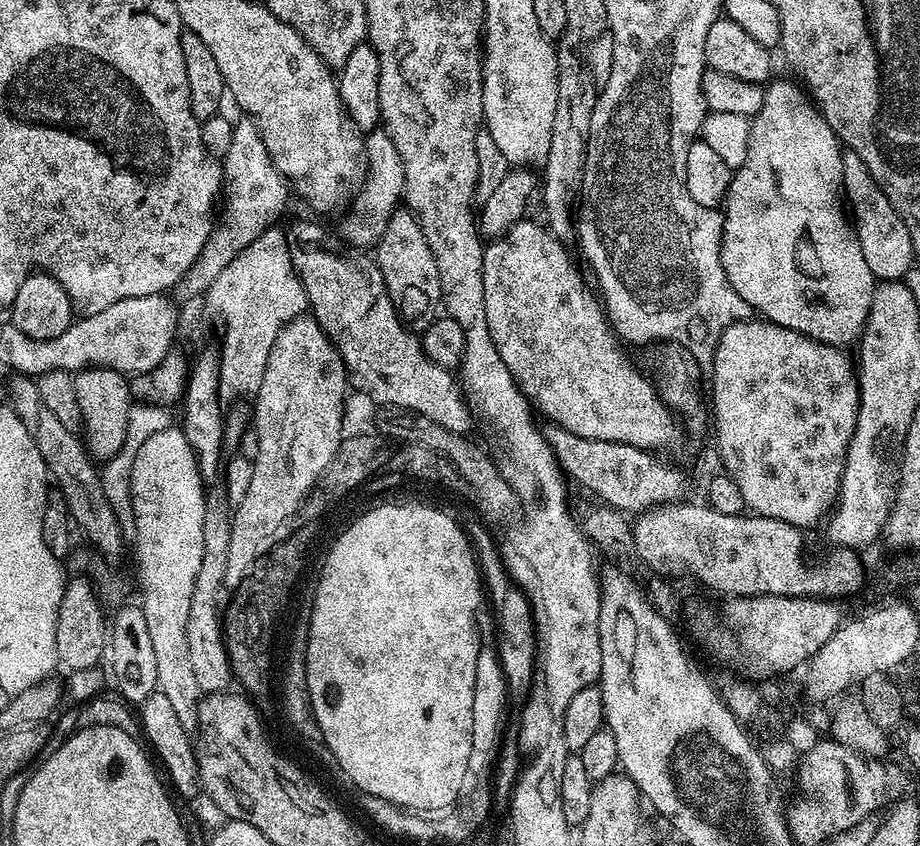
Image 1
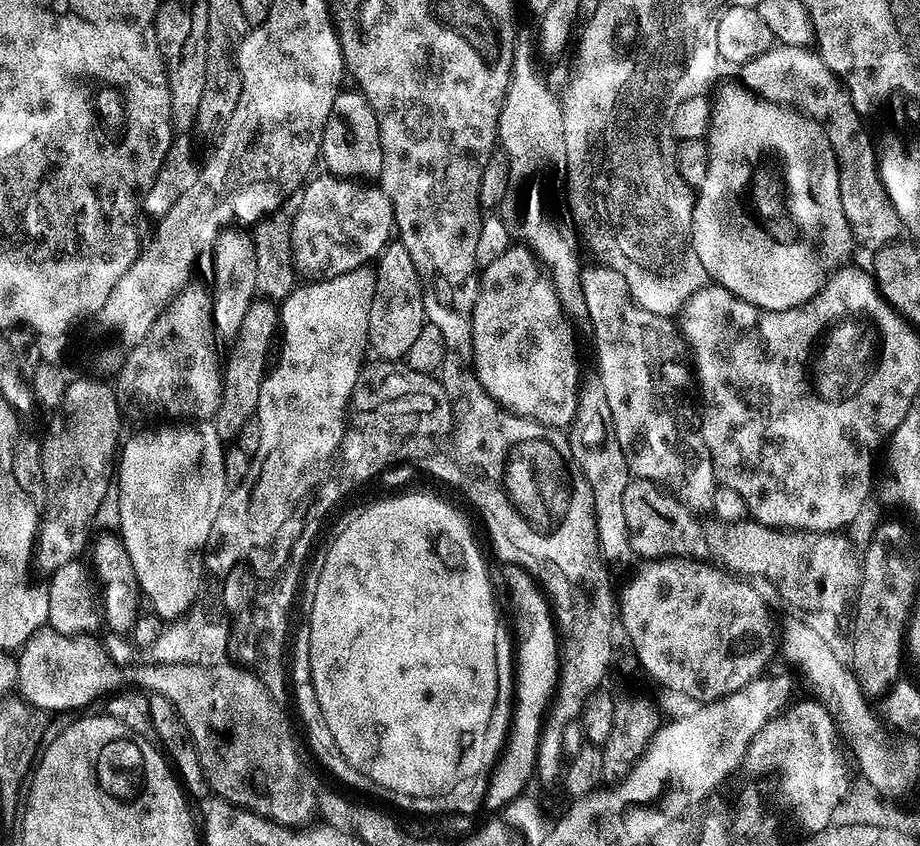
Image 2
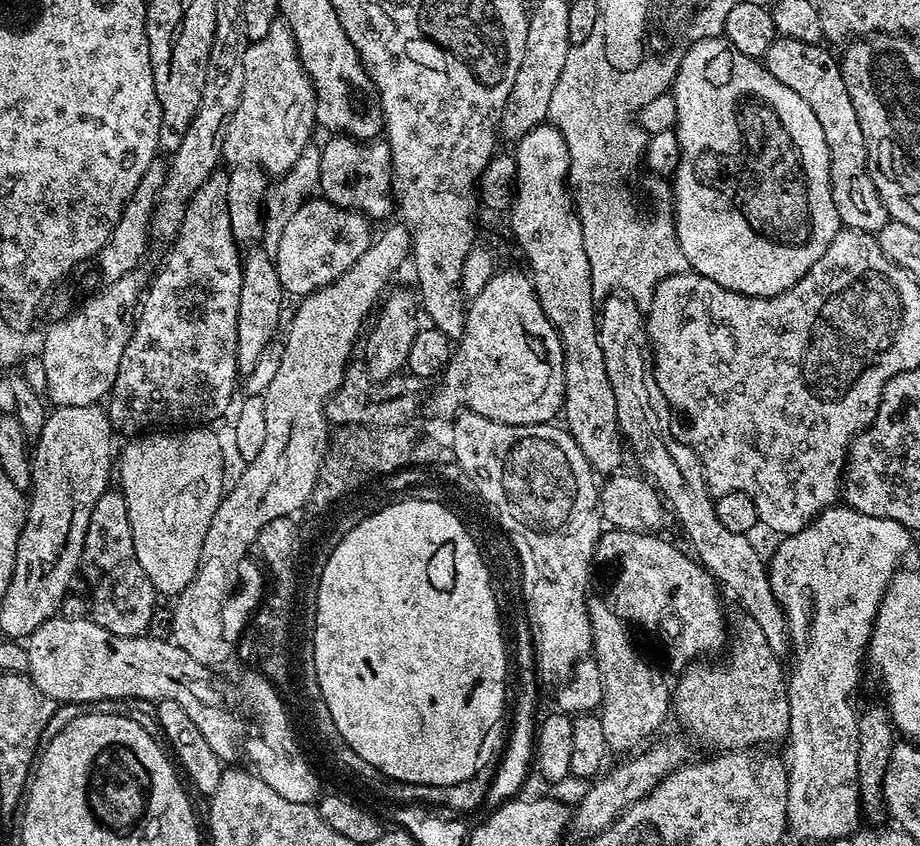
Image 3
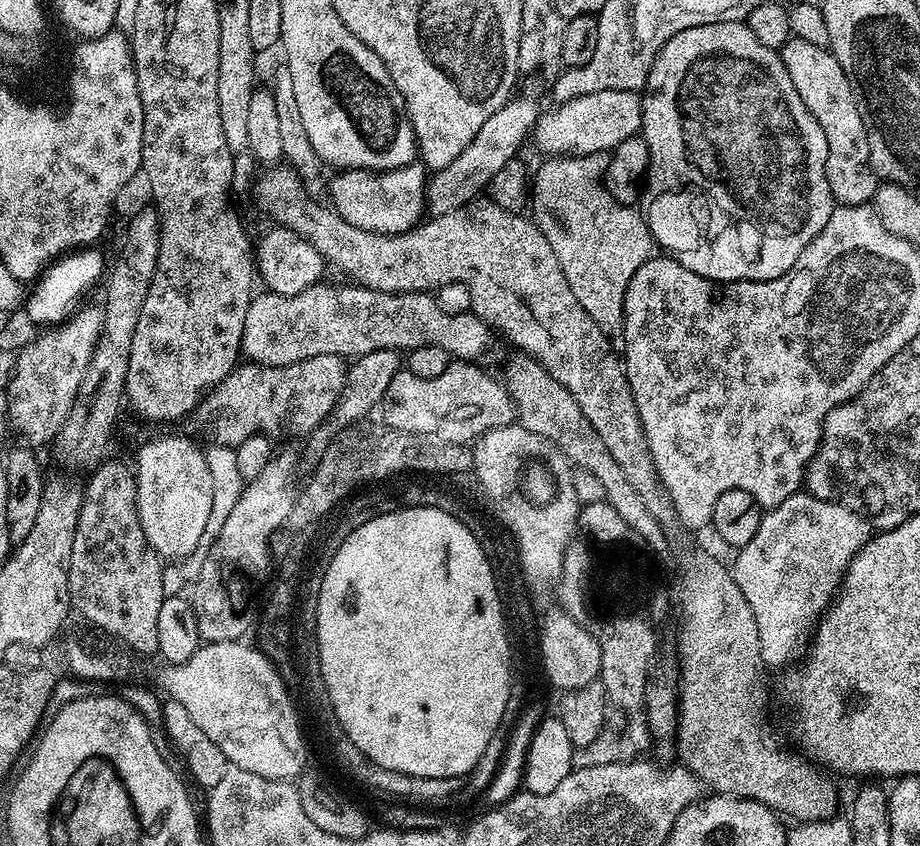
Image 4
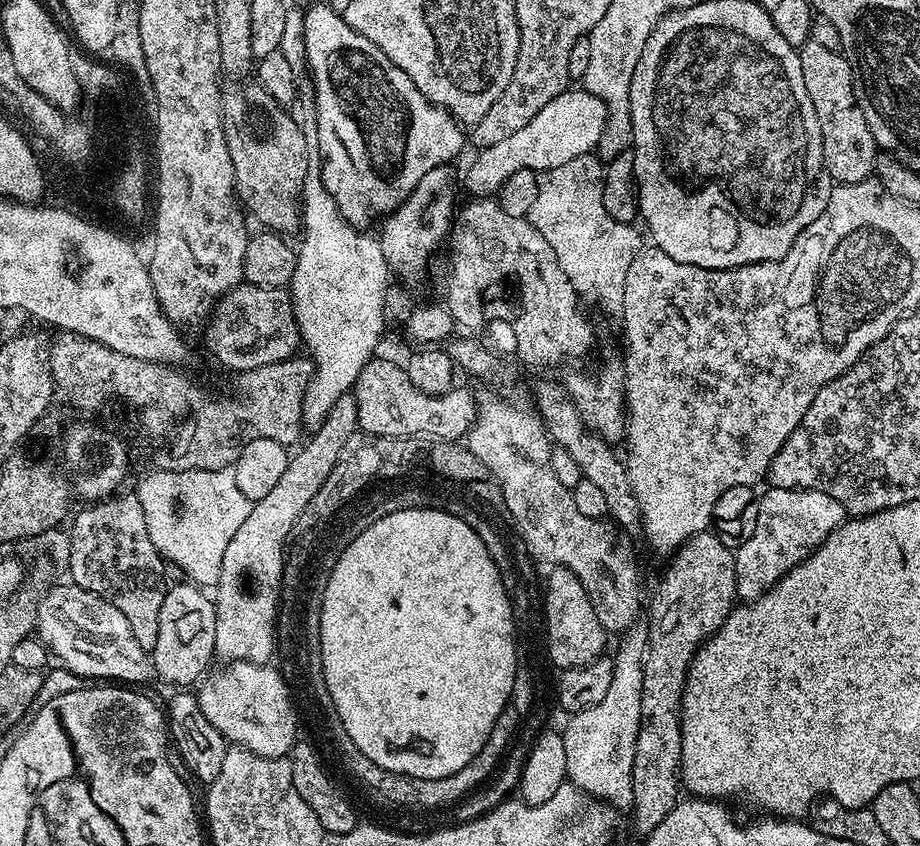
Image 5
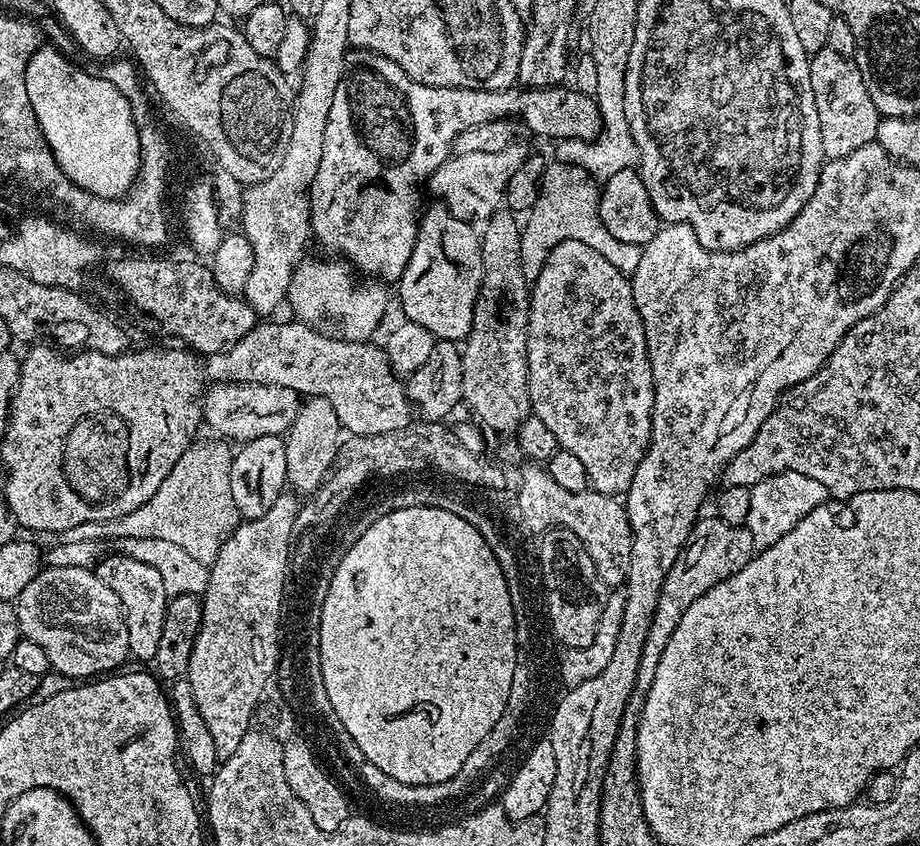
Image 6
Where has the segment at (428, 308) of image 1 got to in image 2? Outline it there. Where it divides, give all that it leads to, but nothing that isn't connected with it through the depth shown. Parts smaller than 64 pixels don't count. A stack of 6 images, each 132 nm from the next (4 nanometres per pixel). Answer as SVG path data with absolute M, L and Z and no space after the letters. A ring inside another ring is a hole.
M389 242L374 264L376 285L368 315L368 347L379 359L403 361L426 322L424 283L410 258L410 250L399 242Z

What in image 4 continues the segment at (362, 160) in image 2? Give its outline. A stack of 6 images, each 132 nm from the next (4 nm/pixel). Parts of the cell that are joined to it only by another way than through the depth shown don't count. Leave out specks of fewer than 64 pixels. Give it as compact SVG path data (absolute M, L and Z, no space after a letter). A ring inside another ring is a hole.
M413 162L375 178L369 178L360 170L340 170L333 176L336 177L328 184L331 207L350 226L358 226L358 230L383 236L402 234L415 228L425 215L426 169L423 163Z

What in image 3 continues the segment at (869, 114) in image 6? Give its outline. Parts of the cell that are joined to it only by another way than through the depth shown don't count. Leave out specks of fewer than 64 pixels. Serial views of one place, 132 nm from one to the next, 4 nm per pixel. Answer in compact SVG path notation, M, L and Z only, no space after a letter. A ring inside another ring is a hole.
M778 38L770 50L766 50L762 63L774 78L778 78L778 82L782 82L782 86L790 86L790 90L794 90L810 110L814 110L814 118L818 118L822 125L822 134L826 134L826 146L830 146L832 155L830 190L841 225L859 232L880 232L890 217L868 173L866 138L862 126L858 126L858 114L854 114L854 102L846 90L837 57L835 60L820 44Z

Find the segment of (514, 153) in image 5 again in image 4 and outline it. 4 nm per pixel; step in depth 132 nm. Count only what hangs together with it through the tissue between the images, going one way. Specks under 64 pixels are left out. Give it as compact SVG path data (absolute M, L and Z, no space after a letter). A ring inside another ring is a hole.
M598 90L594 94L582 94L573 100L557 103L549 112L541 111L535 127L530 133L530 140L536 143L545 157L567 157L569 154L589 156L594 152L611 153L618 142L640 132L642 122L642 96L633 90Z

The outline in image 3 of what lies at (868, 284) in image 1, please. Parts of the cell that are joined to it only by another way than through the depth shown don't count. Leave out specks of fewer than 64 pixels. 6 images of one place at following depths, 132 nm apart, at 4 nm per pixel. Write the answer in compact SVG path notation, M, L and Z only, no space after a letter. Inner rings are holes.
M723 35L708 36L704 40L694 42L688 47L688 52L682 58L676 80L670 89L672 101L676 103L675 133L680 147L680 161L674 175L670 180L670 187L674 197L674 215L676 218L676 237L680 243L682 254L686 254L688 266L691 271L702 274L718 286L726 290L734 290L738 294L747 296L773 296L782 294L794 282L798 282L826 254L826 246L834 242L840 233L841 222L838 210L834 210L834 198L830 190L830 146L826 146L826 134L822 134L822 125L818 118L814 118L814 110L806 106L790 86L782 86L774 74L764 67L763 63L755 56L742 54Z

